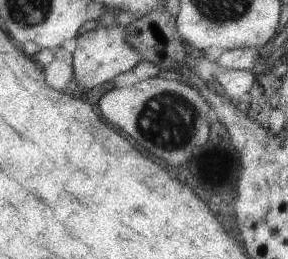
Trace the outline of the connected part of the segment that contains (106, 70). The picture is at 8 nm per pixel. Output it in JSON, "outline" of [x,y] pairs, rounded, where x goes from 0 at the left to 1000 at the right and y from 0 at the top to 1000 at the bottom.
{"outline":[[[417,89],[344,104],[274,139],[257,201],[264,305],[271,347],[323,344],[441,274],[462,278],[469,259],[503,232],[503,212],[455,158],[448,158],[448,104]]]}

